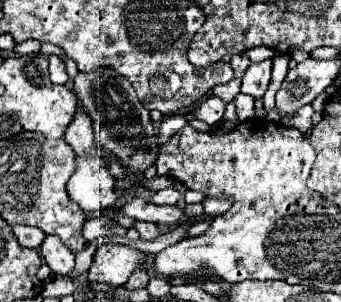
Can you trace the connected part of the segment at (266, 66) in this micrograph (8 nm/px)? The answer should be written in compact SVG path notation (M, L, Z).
M260 61L260 63L252 63L246 69L246 75L242 77L241 92L252 95L254 99L260 99L264 95L264 91L268 89L270 83L270 71L272 71L272 61Z

